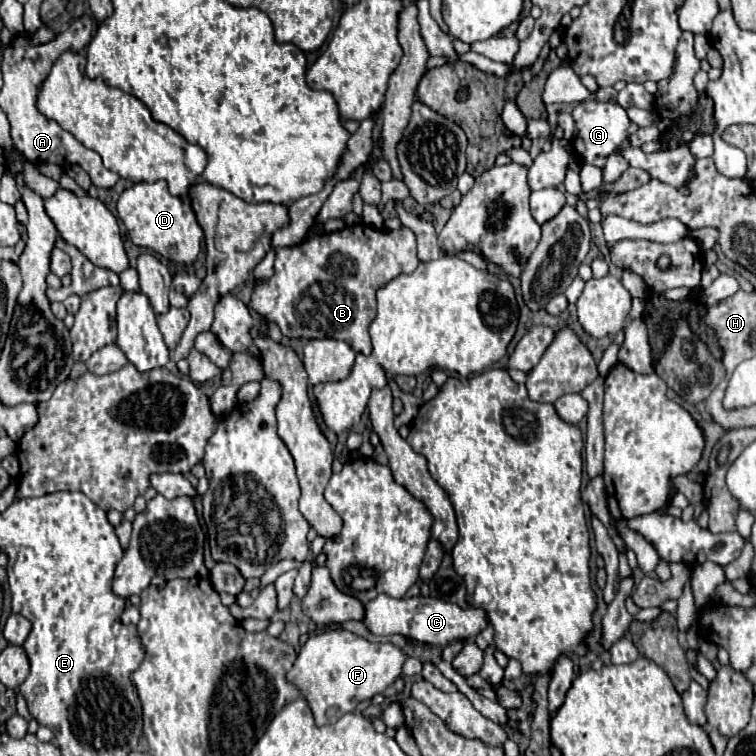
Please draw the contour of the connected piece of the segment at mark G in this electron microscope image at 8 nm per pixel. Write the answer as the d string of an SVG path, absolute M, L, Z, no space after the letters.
M587 99L583 103L577 103L577 107L573 109L573 119L577 125L577 133L571 139L571 149L579 163L589 163L603 169L607 157L629 137L627 127L631 121L627 117L627 111L617 103L601 103L597 99Z

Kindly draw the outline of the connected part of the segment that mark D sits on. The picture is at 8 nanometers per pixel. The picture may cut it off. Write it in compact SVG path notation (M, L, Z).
M165 181L155 183L135 183L127 187L117 201L117 213L123 225L127 227L129 239L139 245L147 247L165 259L171 259L175 263L193 263L193 259L199 253L203 231L197 223L197 217L191 209L189 201L181 201L179 197L173 197L167 189Z

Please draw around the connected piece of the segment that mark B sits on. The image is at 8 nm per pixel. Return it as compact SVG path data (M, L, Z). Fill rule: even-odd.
M355 223L347 225L335 233L321 233L307 237L303 243L295 247L275 247L275 265L273 277L261 279L253 287L249 307L259 313L265 323L279 325L281 333L289 339L323 339L333 337L337 341L347 341L355 353L369 355L371 353L371 339L369 339L369 325L377 315L375 293L377 289L385 287L397 275L413 273L419 265L417 259L417 241L413 231L401 227L391 233L377 233L377 229Z

